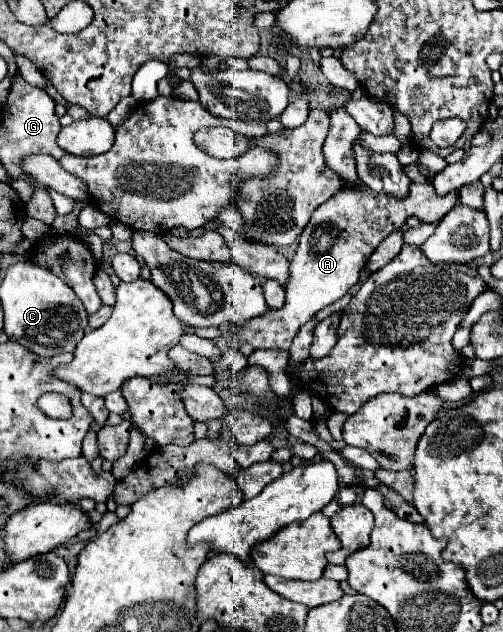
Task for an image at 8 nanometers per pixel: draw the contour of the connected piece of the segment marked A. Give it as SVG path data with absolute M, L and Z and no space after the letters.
M410 184L408 196L402 200L386 194L376 194L366 186L344 188L328 202L316 208L302 236L290 266L290 280L286 288L286 304L280 310L268 310L258 320L250 320L240 330L240 338L252 348L278 348L290 350L290 344L300 330L318 310L340 300L360 278L360 270L376 246L392 232L396 232L406 218L416 216L424 222L438 222L448 210L456 206L456 192L450 196L434 196L430 184Z

